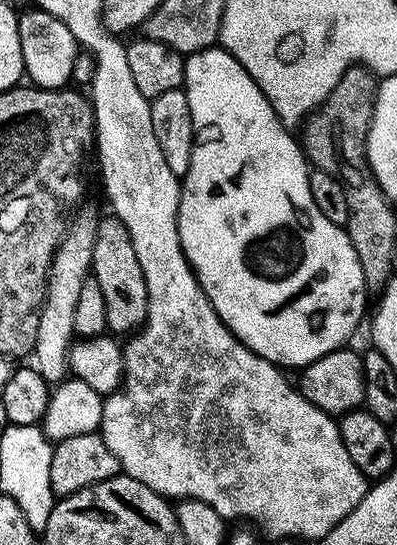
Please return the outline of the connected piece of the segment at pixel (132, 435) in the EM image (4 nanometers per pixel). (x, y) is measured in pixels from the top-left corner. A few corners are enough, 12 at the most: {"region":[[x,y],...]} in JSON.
{"region":[[104,46],[95,147],[146,276],[99,433],[149,493],[264,516],[232,406],[293,383],[186,260],[128,54]]}

